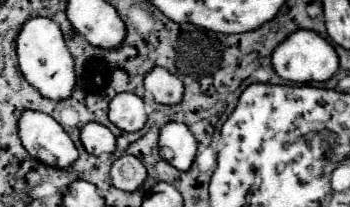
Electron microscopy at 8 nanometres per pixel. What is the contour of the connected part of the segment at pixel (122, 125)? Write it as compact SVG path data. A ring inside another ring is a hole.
M120 93L110 101L110 121L122 131L140 131L146 125L144 101L134 93Z

